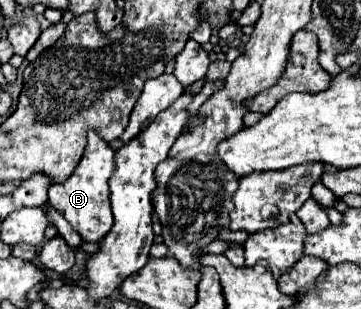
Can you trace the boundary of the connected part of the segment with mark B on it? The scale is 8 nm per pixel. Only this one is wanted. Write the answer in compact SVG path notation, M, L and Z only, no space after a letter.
M88 132L88 146L72 176L62 184L52 184L48 190L50 196L48 202L70 222L70 226L86 242L100 242L114 224L110 208L110 190L108 190L108 180L116 170L114 154L116 152L98 132Z

